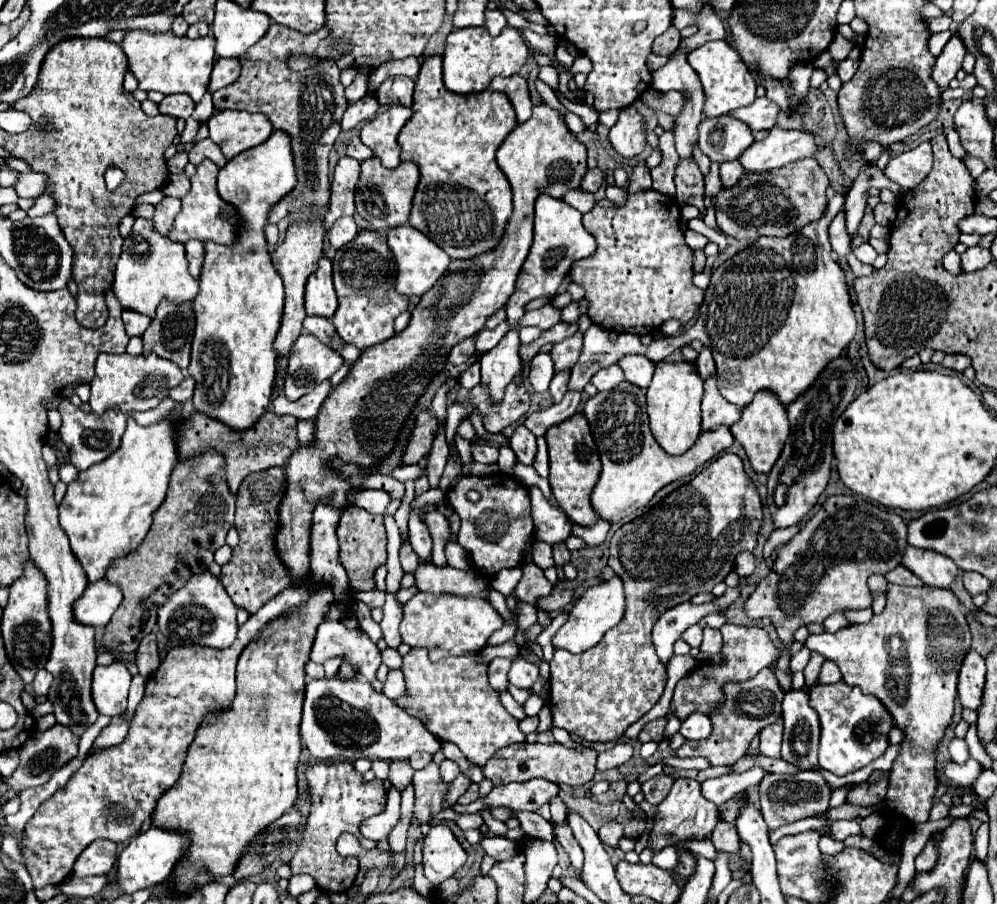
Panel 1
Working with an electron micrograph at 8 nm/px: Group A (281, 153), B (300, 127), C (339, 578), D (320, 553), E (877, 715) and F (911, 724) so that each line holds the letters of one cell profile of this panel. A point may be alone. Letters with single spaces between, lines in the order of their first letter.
A
B
C D
E
F

